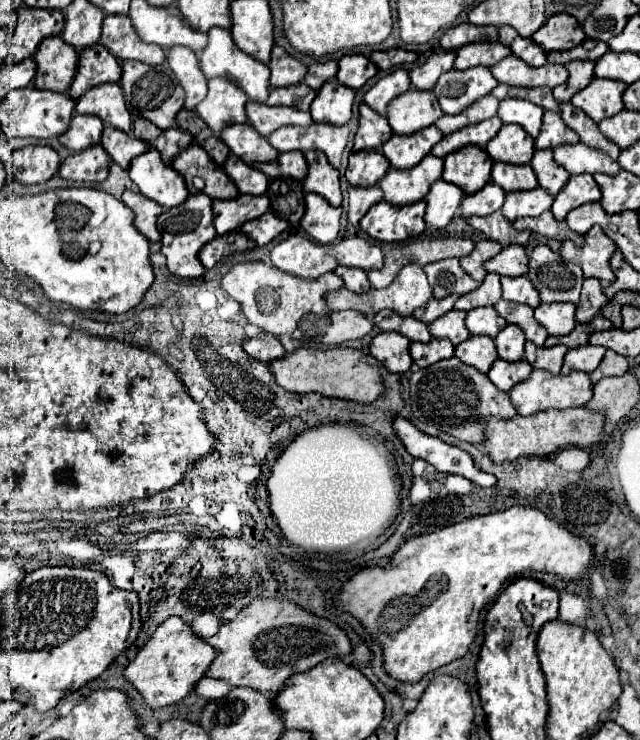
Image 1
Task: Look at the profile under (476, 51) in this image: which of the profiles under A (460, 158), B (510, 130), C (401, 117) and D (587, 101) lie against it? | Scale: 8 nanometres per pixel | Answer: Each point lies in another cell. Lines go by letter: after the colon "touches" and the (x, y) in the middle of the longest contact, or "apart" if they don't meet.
A: apart
B: apart
C: apart
D: apart

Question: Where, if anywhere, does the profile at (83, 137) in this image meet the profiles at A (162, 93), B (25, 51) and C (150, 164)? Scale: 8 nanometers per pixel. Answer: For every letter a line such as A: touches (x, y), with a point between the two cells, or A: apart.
A: apart
B: apart
C: apart

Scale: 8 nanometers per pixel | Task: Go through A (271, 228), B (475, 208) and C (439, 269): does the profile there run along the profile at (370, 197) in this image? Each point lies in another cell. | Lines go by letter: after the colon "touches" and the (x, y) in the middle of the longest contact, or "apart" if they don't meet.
A: apart
B: apart
C: apart

